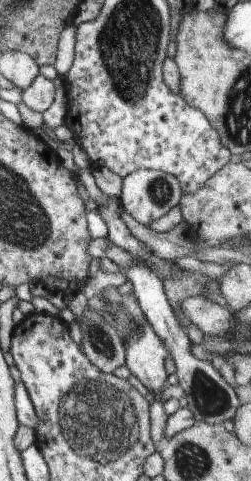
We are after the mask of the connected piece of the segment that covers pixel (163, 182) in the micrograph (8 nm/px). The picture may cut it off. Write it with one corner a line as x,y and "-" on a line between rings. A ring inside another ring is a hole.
141,169
125,175
118,199
125,211
141,226
160,219
169,209
179,205
179,183
160,170

